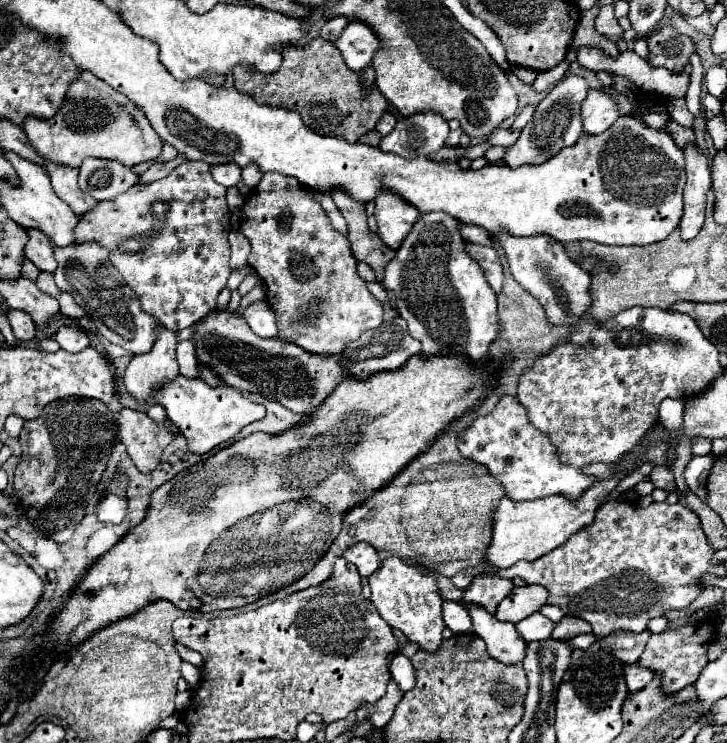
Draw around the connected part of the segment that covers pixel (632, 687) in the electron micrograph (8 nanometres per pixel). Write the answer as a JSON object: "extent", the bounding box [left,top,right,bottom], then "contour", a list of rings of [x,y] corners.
{"extent":[625,664,653,692],"contour":[[[627,664],[625,666],[625,678],[627,678],[629,692],[637,692],[637,690],[645,688],[651,682],[653,672],[649,668],[639,666],[639,664]]]}

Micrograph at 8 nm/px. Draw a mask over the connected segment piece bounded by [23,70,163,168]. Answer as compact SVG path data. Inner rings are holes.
M83 70L79 78L69 84L65 100L55 116L27 116L23 122L23 132L39 156L71 168L79 168L87 156L119 160L123 166L131 168L141 162L157 160L163 148L161 136L151 128L143 110L87 70Z

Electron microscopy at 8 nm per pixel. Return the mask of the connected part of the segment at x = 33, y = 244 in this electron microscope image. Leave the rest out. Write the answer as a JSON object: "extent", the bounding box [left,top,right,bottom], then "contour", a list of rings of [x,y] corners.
{"extent":[25,228,57,272],"contour":[[[25,228],[27,232],[27,244],[25,244],[25,256],[39,268],[39,270],[47,270],[53,272],[57,262],[53,258],[53,244],[49,242],[47,234],[43,234],[41,230],[35,228]]]}

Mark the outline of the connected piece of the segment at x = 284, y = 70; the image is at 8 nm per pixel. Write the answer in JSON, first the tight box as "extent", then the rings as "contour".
{"extent":[235,38,387,144],"contour":[[[323,38],[309,40],[305,46],[291,46],[285,50],[283,66],[279,72],[263,76],[251,74],[251,70],[239,68],[235,74],[235,88],[249,94],[259,104],[273,108],[297,110],[305,126],[323,136],[343,138],[351,144],[359,142],[363,134],[375,128],[381,114],[387,110],[387,100],[377,90],[377,86],[363,88],[361,72],[355,72],[343,64],[343,56],[335,46]]]}

